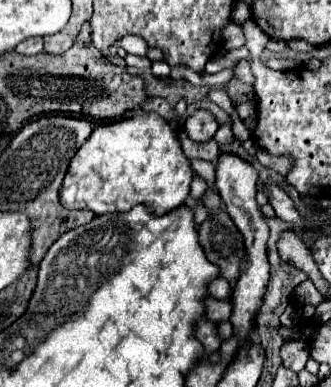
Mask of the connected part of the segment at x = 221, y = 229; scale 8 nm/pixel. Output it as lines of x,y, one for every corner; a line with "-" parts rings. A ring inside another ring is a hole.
192,159
192,169
194,169
196,175
200,175
200,177
204,177
204,179
208,181
208,191
204,193
204,195
206,195
206,207
214,211
214,217
208,219
208,221
204,221
204,223
200,225
200,243
202,243
204,251
206,251
208,259
214,261
214,263
220,267
222,277
228,279
228,281
230,281
230,279
236,279
238,273
240,273
240,263
242,263
242,259
246,257
244,237
242,237
242,233
236,229
236,225
234,225
234,221
228,217
228,213
224,213
224,205
222,205
222,201
220,201
220,197
218,197
218,193
216,193
216,189
214,189
214,175
216,175
214,163
210,163
210,161
206,161
206,159

